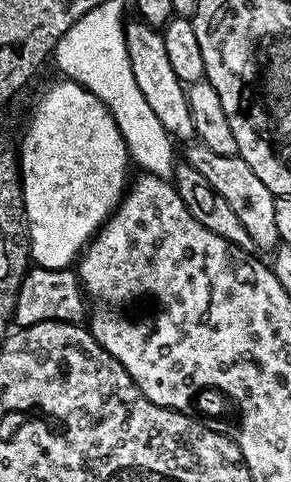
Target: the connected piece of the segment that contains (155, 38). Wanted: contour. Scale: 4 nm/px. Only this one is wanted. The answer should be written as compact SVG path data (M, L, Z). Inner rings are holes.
M133 18L125 23L124 37L130 54L130 70L134 70L134 82L138 82L138 90L142 90L142 98L146 98L150 110L158 114L158 122L162 122L169 136L177 141L191 141L196 135L196 130L190 118L186 86L170 67L170 57L166 54L166 42L163 35L157 29L145 24L143 20Z

